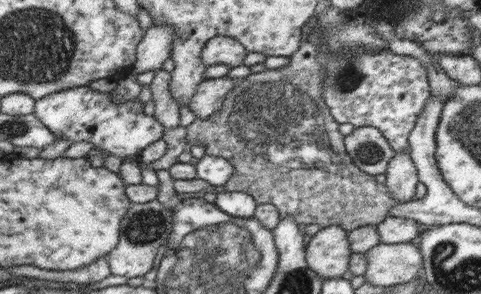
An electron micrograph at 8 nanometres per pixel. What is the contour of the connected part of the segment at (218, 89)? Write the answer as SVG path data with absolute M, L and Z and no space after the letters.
M225 75L215 79L205 79L198 87L192 102L187 104L196 118L210 118L224 104L227 93L233 90L236 79Z

